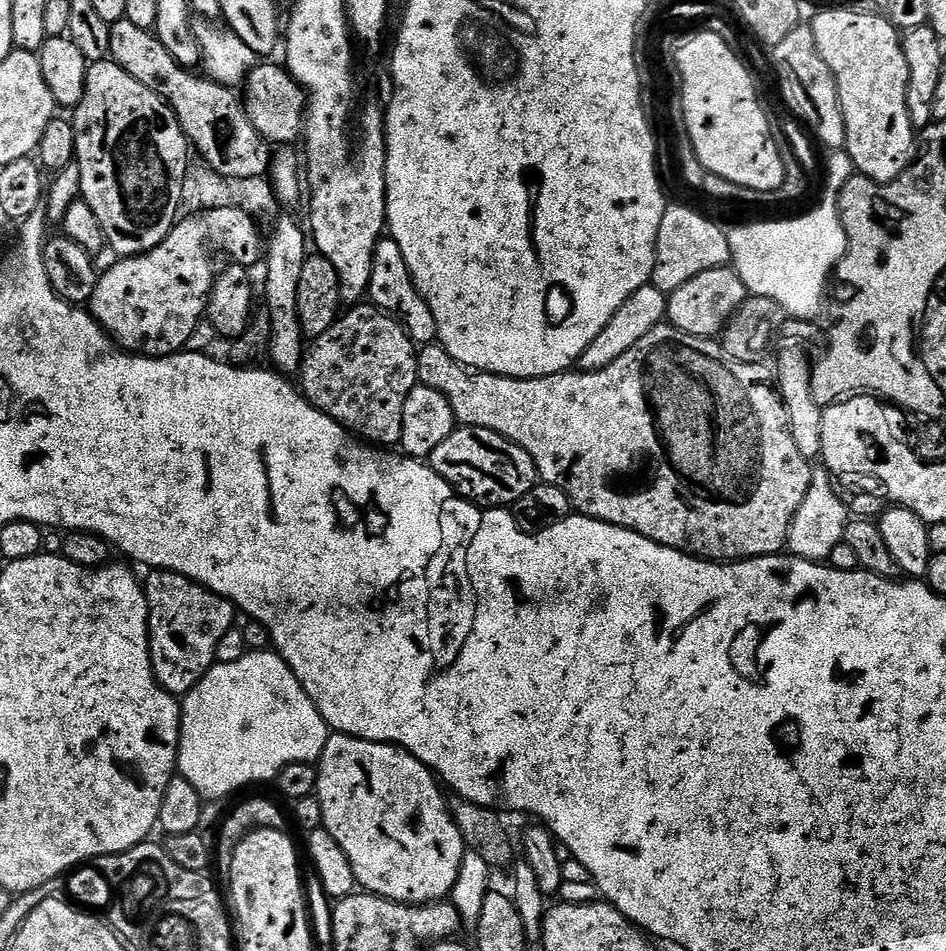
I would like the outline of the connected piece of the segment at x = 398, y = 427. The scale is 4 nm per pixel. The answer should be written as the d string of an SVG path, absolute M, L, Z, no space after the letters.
M364 302L349 307L332 323L330 330L326 330L326 334L315 337L307 345L298 371L298 384L304 397L315 408L334 418L353 436L373 446L396 446L402 438L402 410L406 406L406 398L418 383L417 355L417 345L413 344L400 321L375 304Z

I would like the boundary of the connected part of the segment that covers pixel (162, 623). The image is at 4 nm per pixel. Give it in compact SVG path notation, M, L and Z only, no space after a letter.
M165 568L152 570L143 577L144 593L148 599L148 641L152 651L152 669L157 682L177 698L188 695L189 690L206 675L216 663L216 651L222 634L226 634L237 623L238 609L232 601L217 592L211 592L196 581Z

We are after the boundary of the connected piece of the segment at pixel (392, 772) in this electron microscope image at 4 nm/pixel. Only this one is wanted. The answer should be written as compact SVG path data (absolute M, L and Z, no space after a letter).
M329 735L318 761L314 795L322 806L322 827L342 846L342 854L350 858L354 878L365 893L413 906L451 897L466 845L439 787L432 769L404 748L359 740L357 736Z

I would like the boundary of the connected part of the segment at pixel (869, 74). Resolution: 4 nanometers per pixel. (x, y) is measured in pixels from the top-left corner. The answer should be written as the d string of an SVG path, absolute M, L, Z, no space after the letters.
M828 8L811 17L810 23L814 42L818 42L818 50L836 79L844 119L844 142L853 169L861 176L869 176L875 184L897 180L914 160L914 129L906 102L908 67L901 33L887 15L871 16L868 12L851 12L848 8Z

